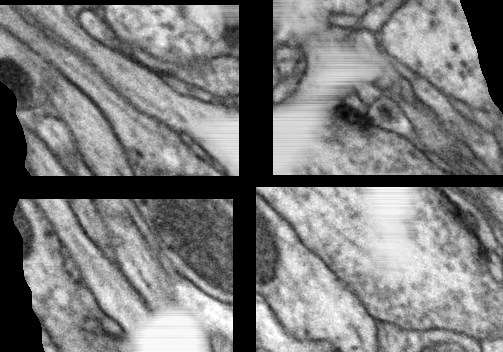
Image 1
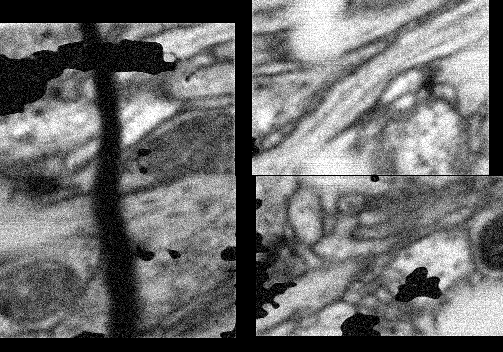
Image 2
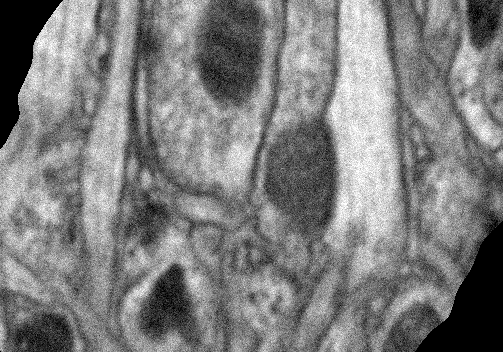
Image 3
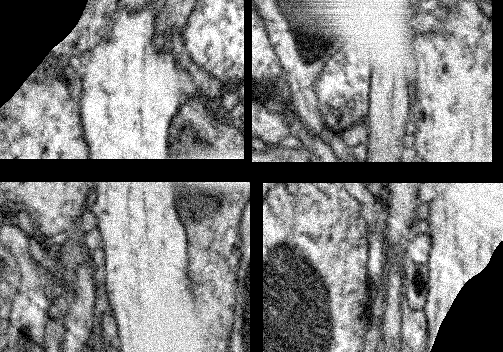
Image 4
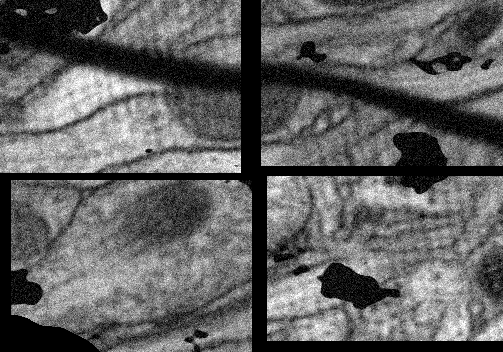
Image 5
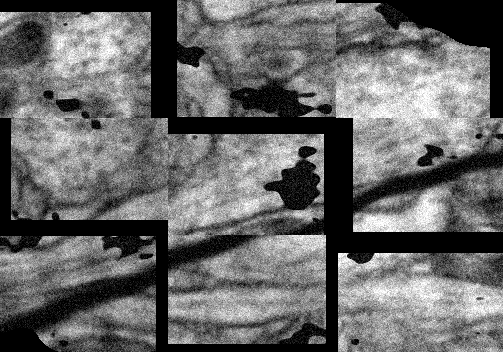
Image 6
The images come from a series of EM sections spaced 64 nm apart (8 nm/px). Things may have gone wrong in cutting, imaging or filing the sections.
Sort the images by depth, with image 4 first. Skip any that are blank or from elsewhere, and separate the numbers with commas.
4, 3, 5, 2, 6, 1

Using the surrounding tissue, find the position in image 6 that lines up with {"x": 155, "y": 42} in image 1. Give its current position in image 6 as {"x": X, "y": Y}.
{"x": 107, "y": 170}

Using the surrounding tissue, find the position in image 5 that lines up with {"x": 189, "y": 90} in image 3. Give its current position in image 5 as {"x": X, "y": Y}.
{"x": 215, "y": 239}

